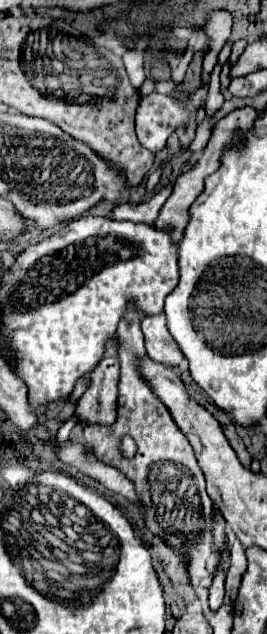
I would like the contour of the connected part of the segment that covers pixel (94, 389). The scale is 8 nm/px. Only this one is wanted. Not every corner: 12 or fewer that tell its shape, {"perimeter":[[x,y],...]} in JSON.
{"perimeter":[[103,358],[77,402],[85,424],[113,422],[119,360]]}

